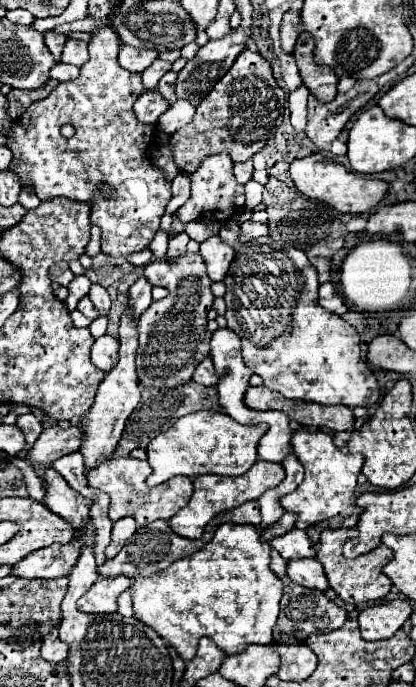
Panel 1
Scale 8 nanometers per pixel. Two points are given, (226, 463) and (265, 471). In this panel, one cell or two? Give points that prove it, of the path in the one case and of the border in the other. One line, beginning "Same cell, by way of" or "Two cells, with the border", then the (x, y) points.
Two cells, with the border (192, 479), (203, 474), (218, 474), (226, 477), (241, 476), (241, 474), (248, 472), (258, 459)

